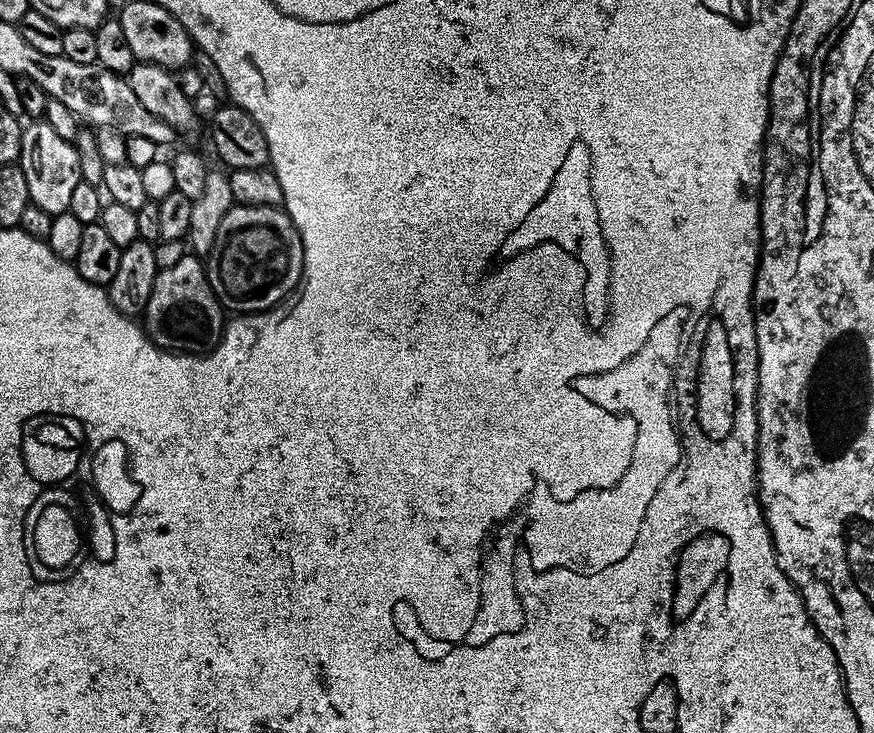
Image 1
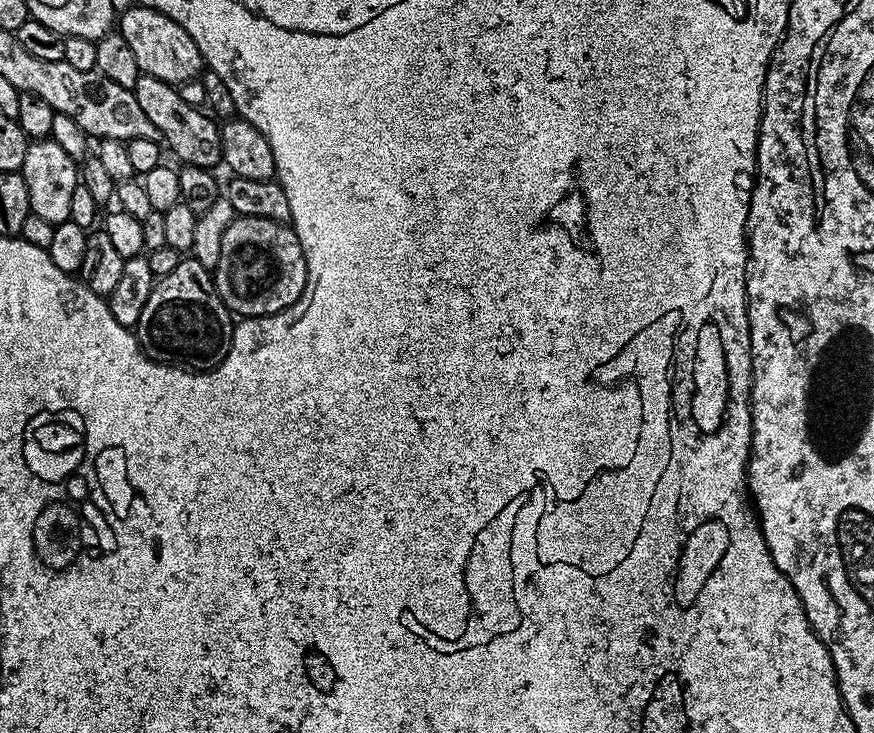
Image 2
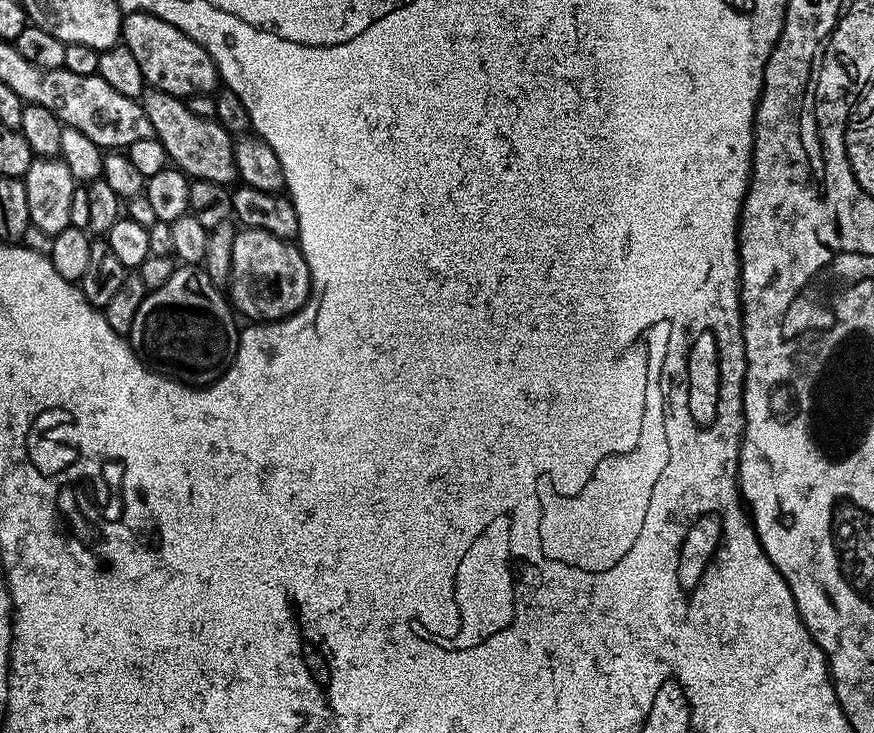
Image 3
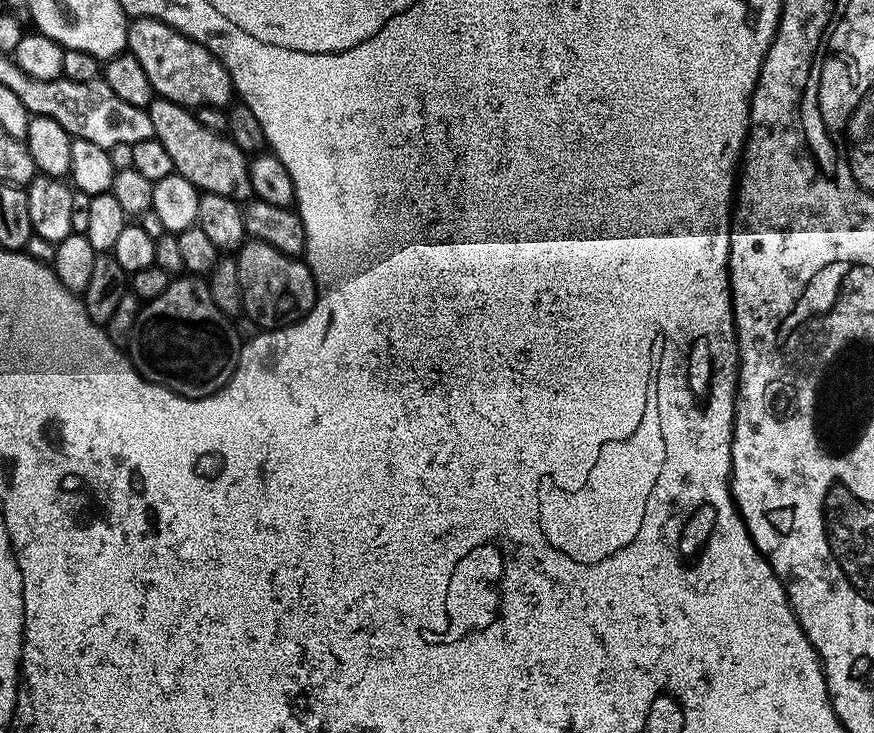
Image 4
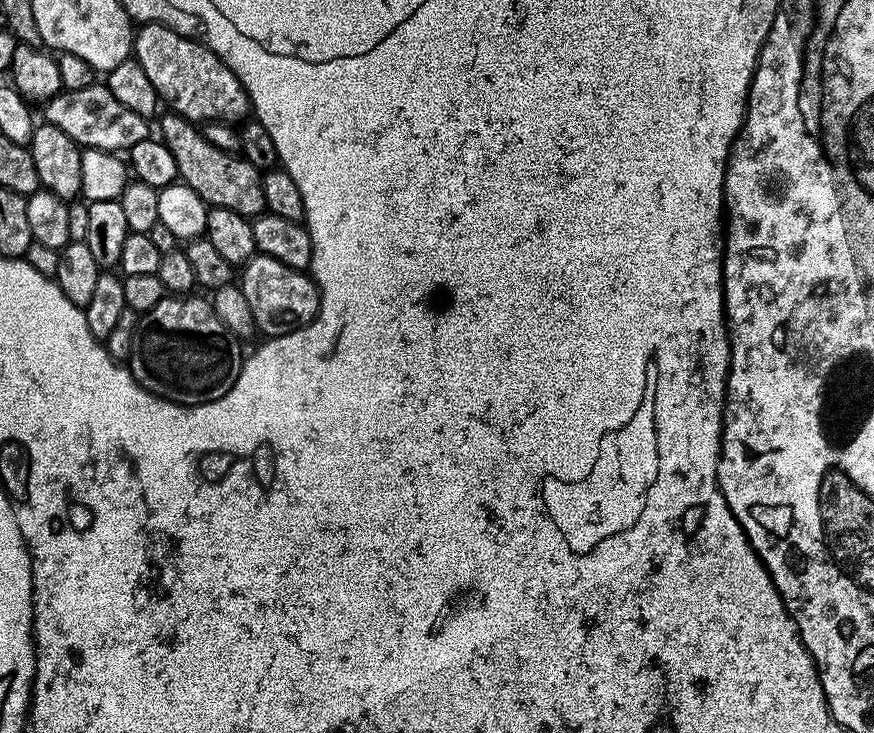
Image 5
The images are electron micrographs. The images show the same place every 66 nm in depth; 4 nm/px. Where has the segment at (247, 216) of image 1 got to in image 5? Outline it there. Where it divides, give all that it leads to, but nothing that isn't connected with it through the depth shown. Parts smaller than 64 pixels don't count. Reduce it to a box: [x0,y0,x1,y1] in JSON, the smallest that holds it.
[238,255,320,338]

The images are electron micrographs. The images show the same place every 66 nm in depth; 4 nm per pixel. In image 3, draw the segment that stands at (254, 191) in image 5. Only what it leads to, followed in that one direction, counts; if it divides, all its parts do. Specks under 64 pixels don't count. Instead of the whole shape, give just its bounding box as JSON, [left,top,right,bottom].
[140,88,237,186]

